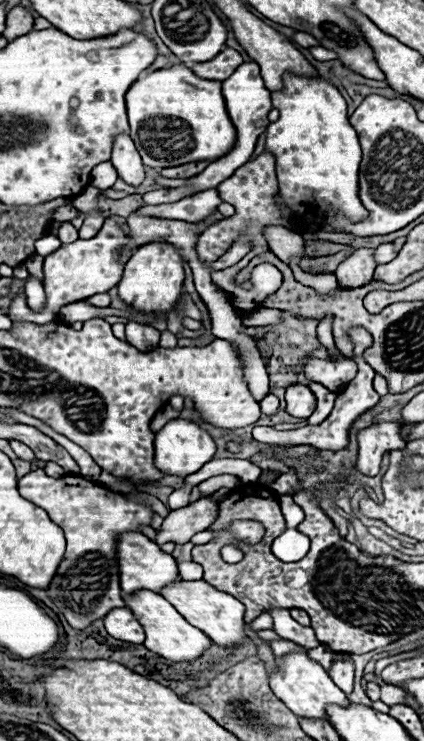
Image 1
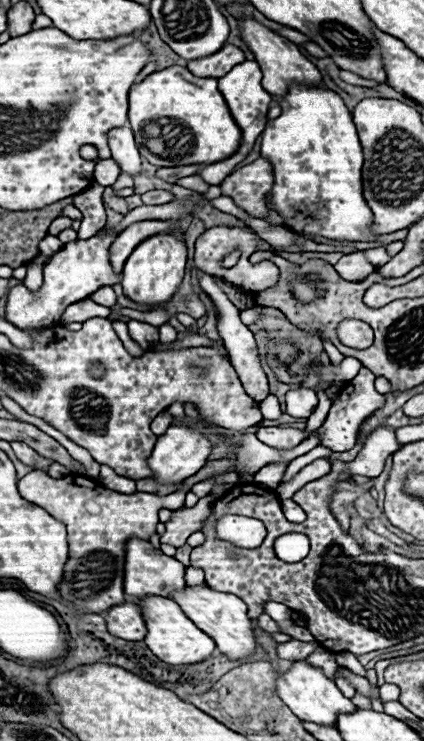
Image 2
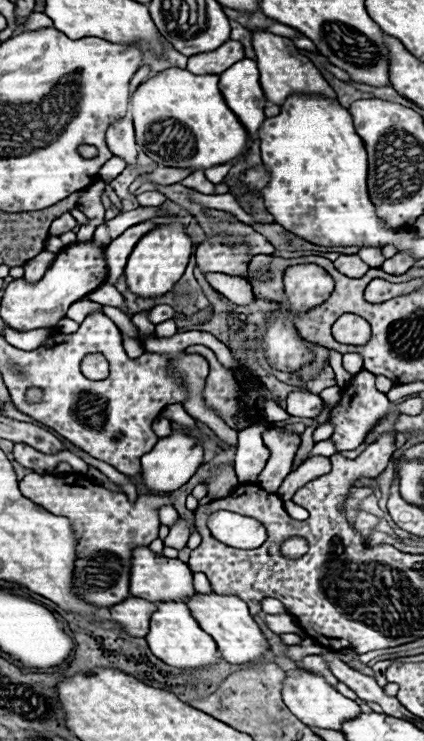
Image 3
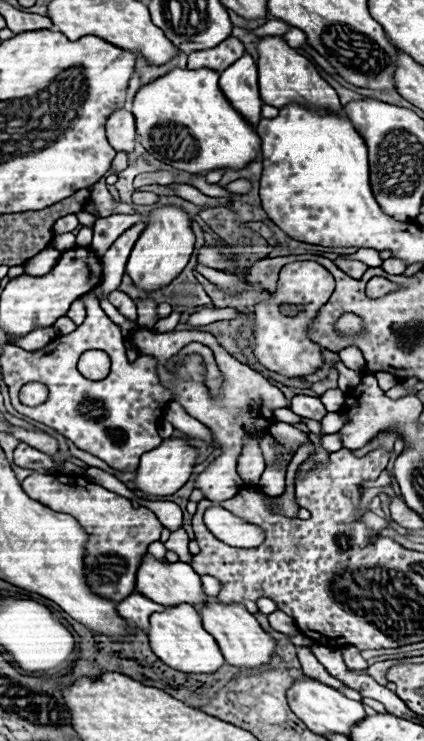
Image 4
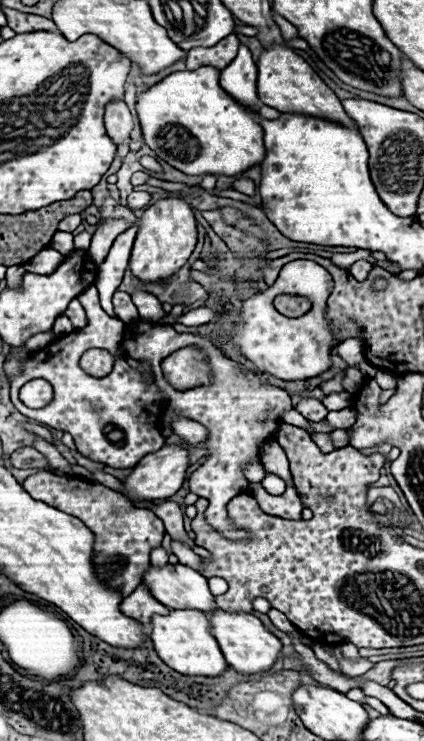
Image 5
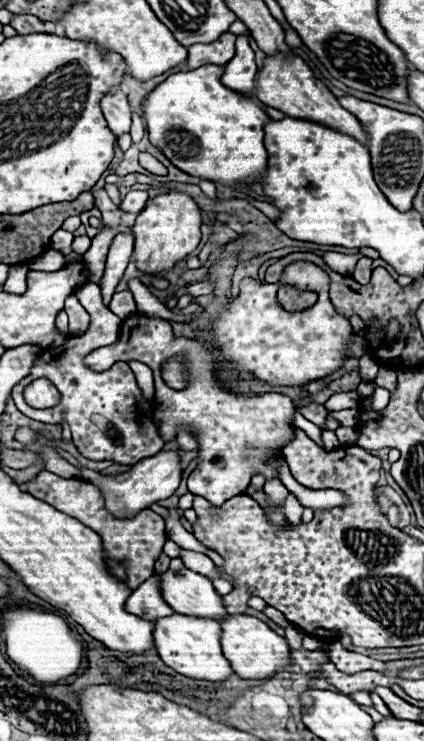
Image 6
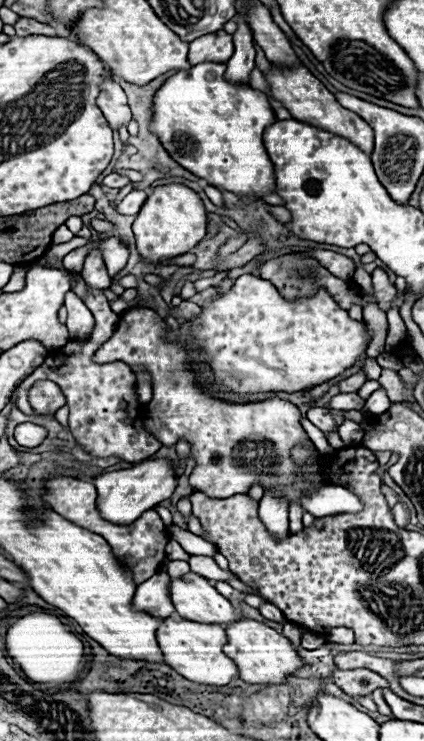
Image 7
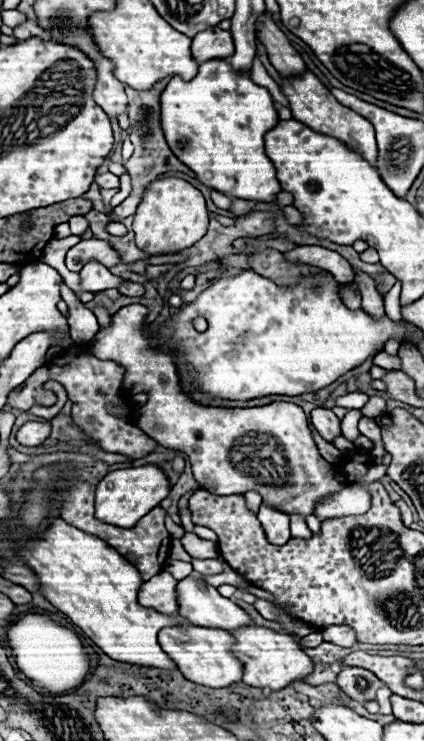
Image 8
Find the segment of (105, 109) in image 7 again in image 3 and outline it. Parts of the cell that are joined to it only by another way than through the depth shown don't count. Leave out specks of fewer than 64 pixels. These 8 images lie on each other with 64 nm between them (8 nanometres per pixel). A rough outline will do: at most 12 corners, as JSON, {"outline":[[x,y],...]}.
{"outline":[[130,116],[110,126],[106,142],[128,166],[138,162]]}

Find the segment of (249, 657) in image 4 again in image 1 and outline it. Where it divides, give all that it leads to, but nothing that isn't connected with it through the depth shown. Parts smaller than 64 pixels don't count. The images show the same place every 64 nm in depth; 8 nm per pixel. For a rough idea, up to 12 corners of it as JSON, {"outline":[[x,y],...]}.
{"outline":[[204,580],[162,594],[218,646],[244,640],[244,606]]}

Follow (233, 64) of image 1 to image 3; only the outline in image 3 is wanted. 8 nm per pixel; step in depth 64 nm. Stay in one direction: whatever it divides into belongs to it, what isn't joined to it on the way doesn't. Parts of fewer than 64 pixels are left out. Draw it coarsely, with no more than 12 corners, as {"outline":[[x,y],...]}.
{"outline":[[228,40],[212,52],[190,56],[194,74],[222,74],[244,58],[242,44]]}

